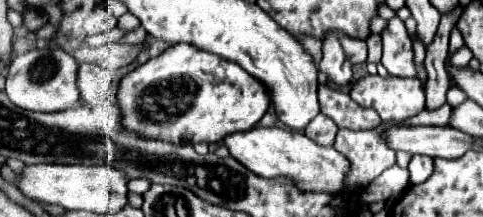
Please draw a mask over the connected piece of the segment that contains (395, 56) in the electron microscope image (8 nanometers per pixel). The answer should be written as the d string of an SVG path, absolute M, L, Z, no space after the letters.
M394 16L388 20L388 26L382 30L382 64L392 76L416 76L414 70L414 52L412 42L406 32L404 22Z

